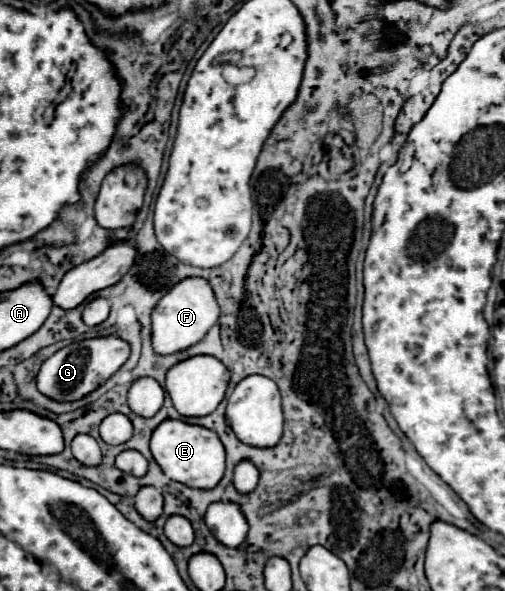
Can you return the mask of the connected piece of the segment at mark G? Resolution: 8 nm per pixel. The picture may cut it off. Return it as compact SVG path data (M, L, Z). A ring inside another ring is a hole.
M98 336L72 342L50 356L38 372L38 390L54 400L78 400L104 384L130 356L130 344L118 336Z

